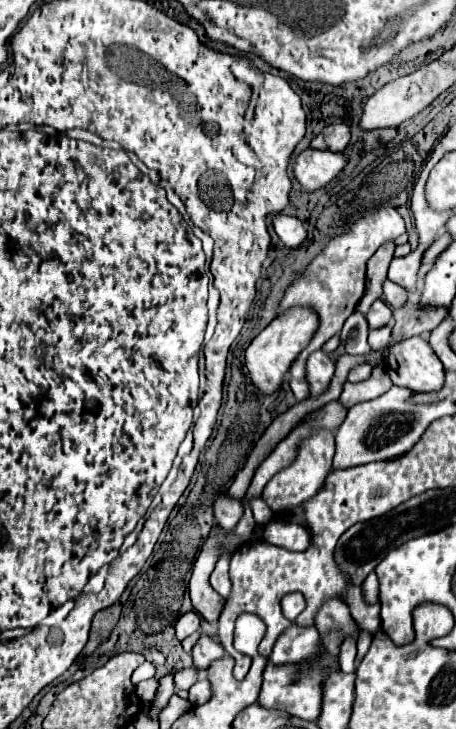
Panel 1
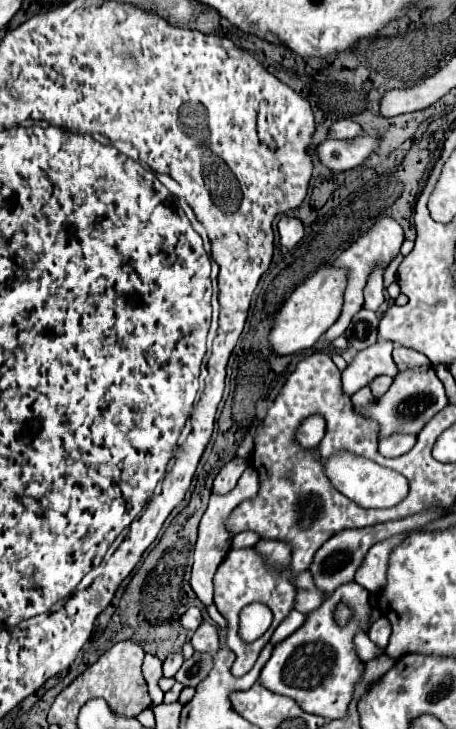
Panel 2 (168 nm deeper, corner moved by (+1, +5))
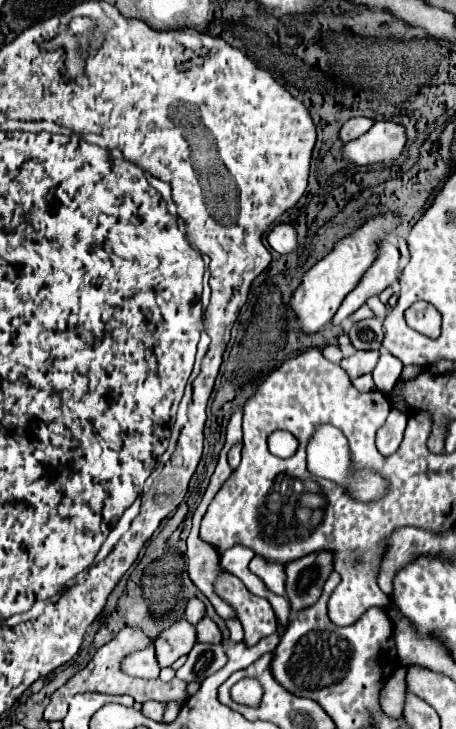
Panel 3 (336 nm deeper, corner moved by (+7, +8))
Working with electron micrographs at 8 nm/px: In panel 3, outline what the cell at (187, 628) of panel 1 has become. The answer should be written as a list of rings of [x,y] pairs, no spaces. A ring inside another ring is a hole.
[[[192,598],[192,600],[188,602],[188,606],[186,606],[184,618],[186,618],[190,624],[198,624],[198,622],[204,618],[204,614],[206,614],[204,602],[198,600],[198,598]]]

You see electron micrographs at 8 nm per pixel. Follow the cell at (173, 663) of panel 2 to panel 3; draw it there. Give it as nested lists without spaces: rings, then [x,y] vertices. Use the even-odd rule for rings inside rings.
[[[180,618],[176,624],[162,630],[154,638],[158,664],[162,668],[172,666],[180,656],[186,656],[194,644],[196,644],[196,626],[188,624],[188,620]]]

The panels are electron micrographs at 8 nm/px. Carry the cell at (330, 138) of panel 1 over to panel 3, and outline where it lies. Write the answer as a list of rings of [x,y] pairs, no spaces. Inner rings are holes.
[[[352,118],[348,120],[342,130],[340,130],[340,138],[344,142],[350,142],[350,140],[356,140],[358,136],[362,136],[364,132],[368,132],[368,128],[372,128],[374,120],[372,118]]]

